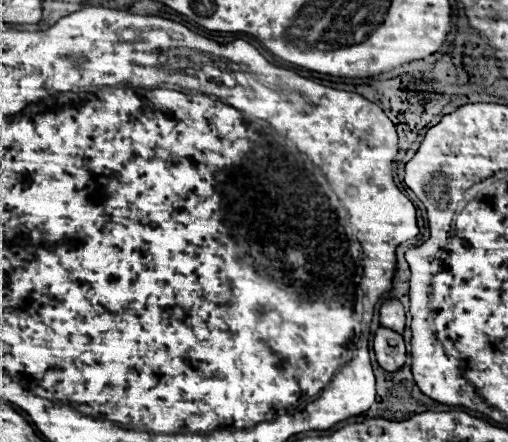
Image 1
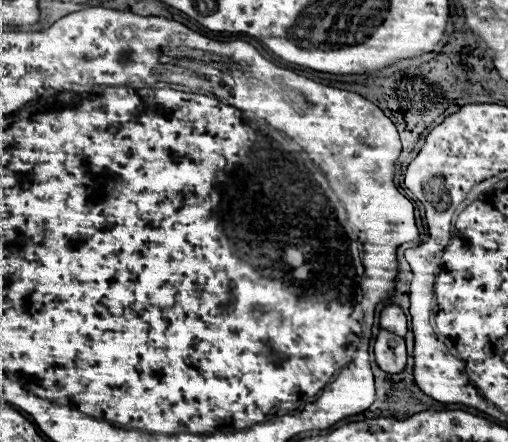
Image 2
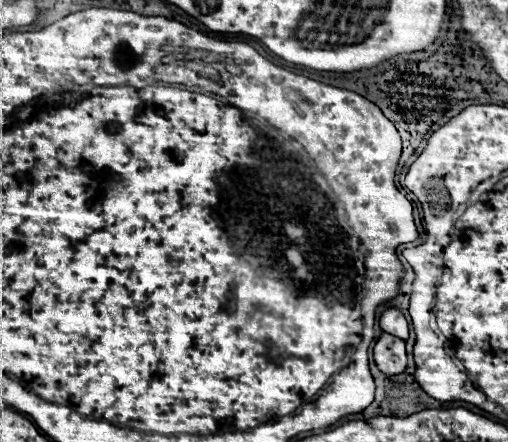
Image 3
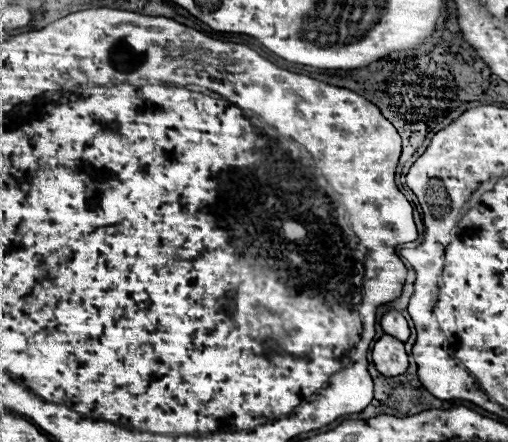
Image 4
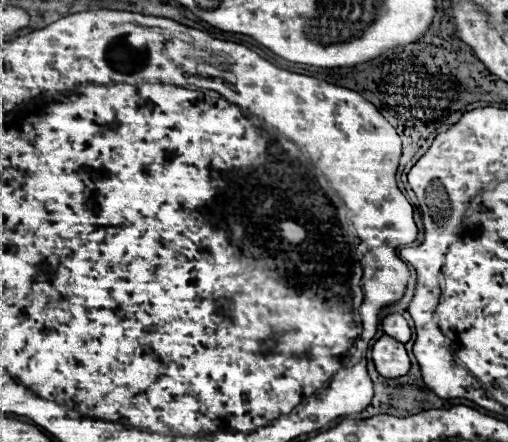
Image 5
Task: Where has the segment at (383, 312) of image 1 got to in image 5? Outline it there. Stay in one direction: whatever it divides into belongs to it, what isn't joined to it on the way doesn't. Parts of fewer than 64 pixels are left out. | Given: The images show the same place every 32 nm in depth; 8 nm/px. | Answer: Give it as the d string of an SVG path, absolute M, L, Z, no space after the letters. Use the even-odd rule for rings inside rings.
M388 314L388 316L384 316L382 328L384 328L386 336L390 336L390 338L402 342L402 344L406 344L410 340L410 336L412 336L410 326L406 324L402 314Z

